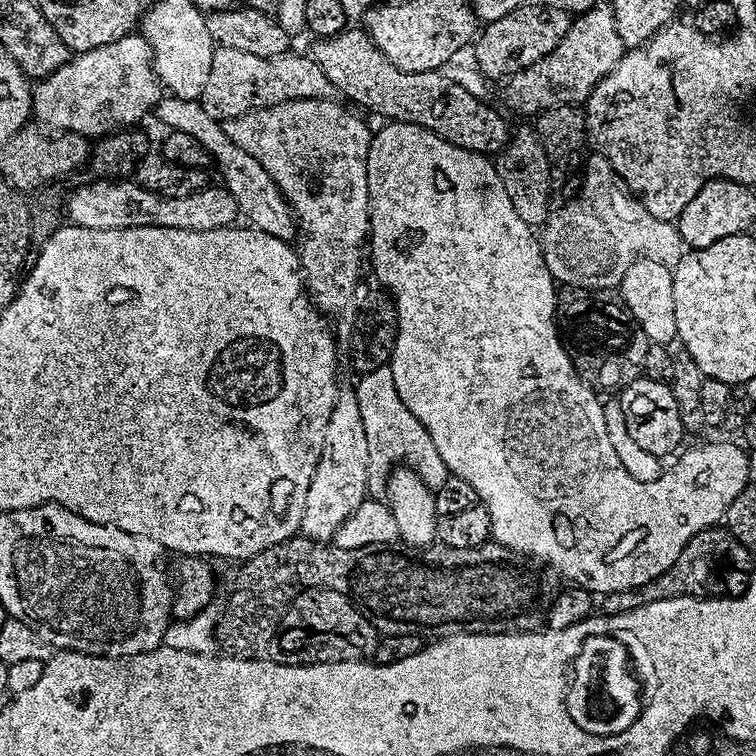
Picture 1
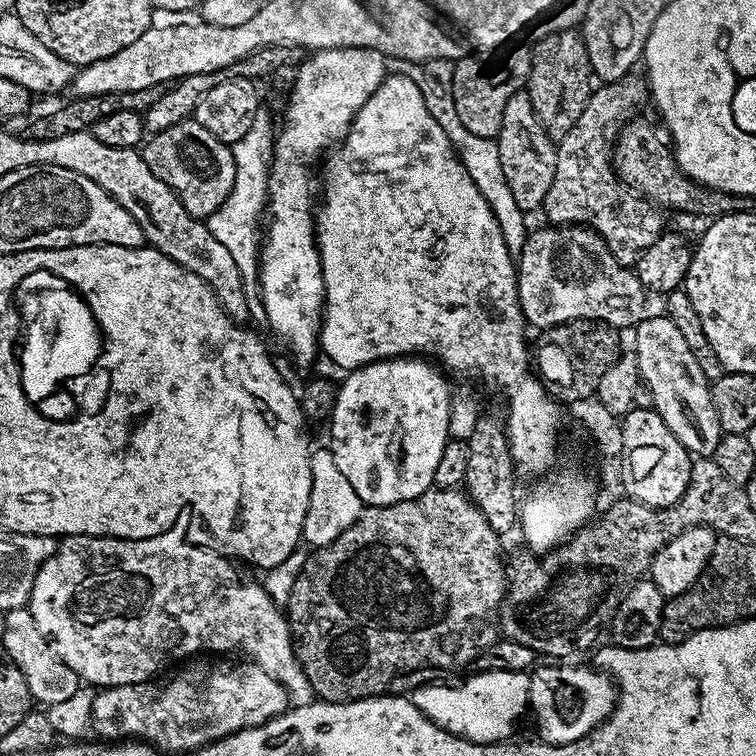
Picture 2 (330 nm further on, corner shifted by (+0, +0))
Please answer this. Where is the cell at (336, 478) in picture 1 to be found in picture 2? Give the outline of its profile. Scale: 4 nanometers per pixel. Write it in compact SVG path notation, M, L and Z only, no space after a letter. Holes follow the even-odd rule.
M326 48L316 50L311 53L312 56L304 65L299 65L300 73L296 76L296 81L292 84L292 93L288 96L288 109L284 112L284 125L280 128L280 133L275 133L274 147L270 152L270 171L268 174L268 203L266 205L266 227L262 232L262 243L260 245L260 299L259 303L264 304L264 316L268 319L270 327L276 331L276 336L282 343L288 347L288 352L300 364L312 364L316 360L316 352L321 351L320 346L320 326L324 323L324 310L326 307L326 293L324 290L324 275L322 274L322 262L320 261L320 247L316 244L316 222L314 219L314 204L312 208L312 180L308 177L308 167L319 161L329 150L336 147L344 135L352 129L354 118L358 114L358 110L362 106L366 106L366 102L378 90L378 86L384 80L386 75L386 58L378 50L373 48Z

